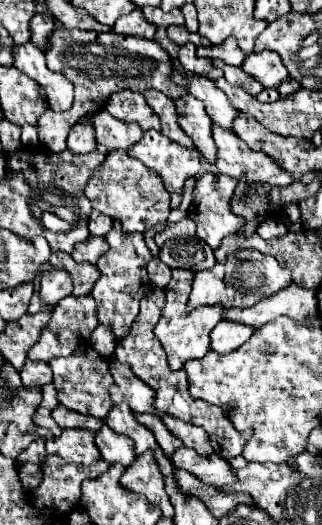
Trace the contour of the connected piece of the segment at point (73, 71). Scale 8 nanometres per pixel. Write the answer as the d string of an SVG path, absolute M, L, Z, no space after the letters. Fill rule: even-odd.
M55 29L49 35L49 53L45 53L47 65L51 71L65 75L67 81L75 87L75 101L69 111L47 111L37 121L39 143L51 149L53 153L61 153L67 149L67 135L69 129L83 117L85 113L97 113L103 109L109 95L115 91L139 91L157 89L171 99L177 99L177 85L169 79L171 73L171 57L169 53L155 41L137 39L131 35L117 35L115 31L109 33L95 33L95 31L69 31L69 29Z

